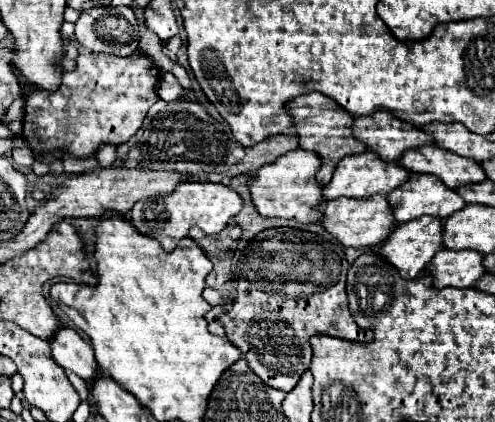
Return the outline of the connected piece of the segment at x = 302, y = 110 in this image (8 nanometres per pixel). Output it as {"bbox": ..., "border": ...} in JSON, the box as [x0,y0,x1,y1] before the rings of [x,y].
{"bbox":[287,92,367,184],"border":[[[311,92],[311,94],[299,96],[291,102],[287,102],[287,110],[293,116],[295,136],[299,138],[299,148],[311,150],[321,158],[321,170],[315,176],[319,184],[327,184],[331,180],[331,174],[341,158],[367,150],[367,148],[363,148],[361,142],[355,142],[355,138],[351,134],[353,116],[345,114],[345,110],[337,102],[333,102],[331,98],[327,98],[319,92]]]}

